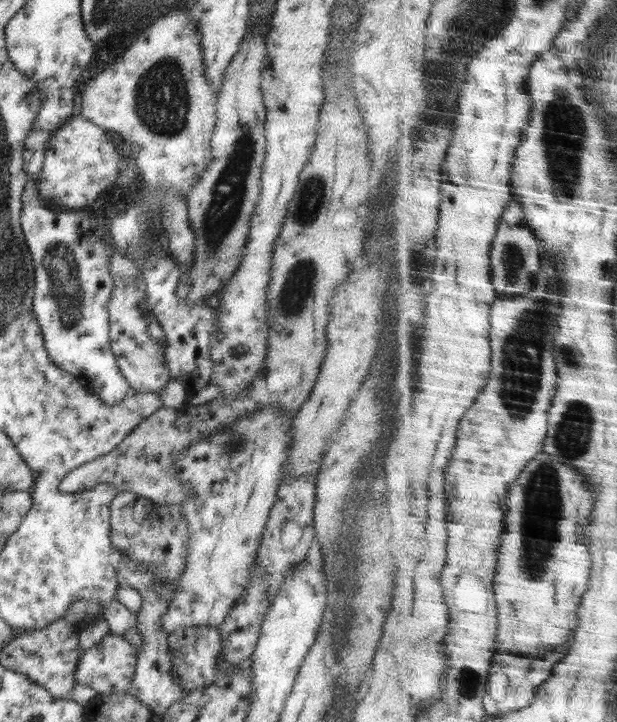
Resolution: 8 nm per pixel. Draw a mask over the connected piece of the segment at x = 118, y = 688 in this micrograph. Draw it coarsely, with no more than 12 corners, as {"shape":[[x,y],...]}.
{"shape":[[106,634],[76,664],[75,683],[126,694],[138,651]]}

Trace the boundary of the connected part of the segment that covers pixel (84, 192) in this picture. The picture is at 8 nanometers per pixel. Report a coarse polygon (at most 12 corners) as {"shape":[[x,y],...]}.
{"shape":[[76,113],[52,132],[37,196],[69,213],[113,186],[120,156]]}

